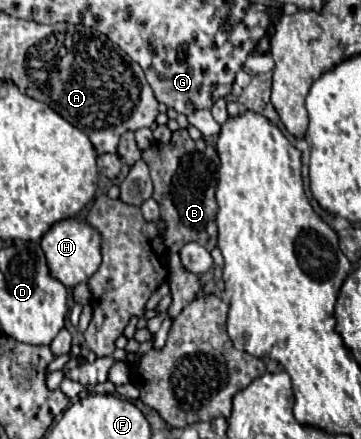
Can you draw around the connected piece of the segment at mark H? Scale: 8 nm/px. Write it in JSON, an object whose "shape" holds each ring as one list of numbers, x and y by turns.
{"shape":[[64,218,56,222,42,238,42,250,50,264,52,276,58,278,68,288,72,288,74,284,86,282,98,270,100,248,102,248,100,232,94,226,90,226,86,220,80,220,80,218]]}

